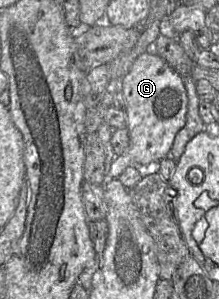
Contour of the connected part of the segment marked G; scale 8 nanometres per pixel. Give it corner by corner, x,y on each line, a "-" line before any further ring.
155,51
137,57
129,72
120,81
125,98
125,113
130,143
127,151
114,158
107,180
117,179
129,166
150,169
170,156
175,136
184,127
188,97
182,77

